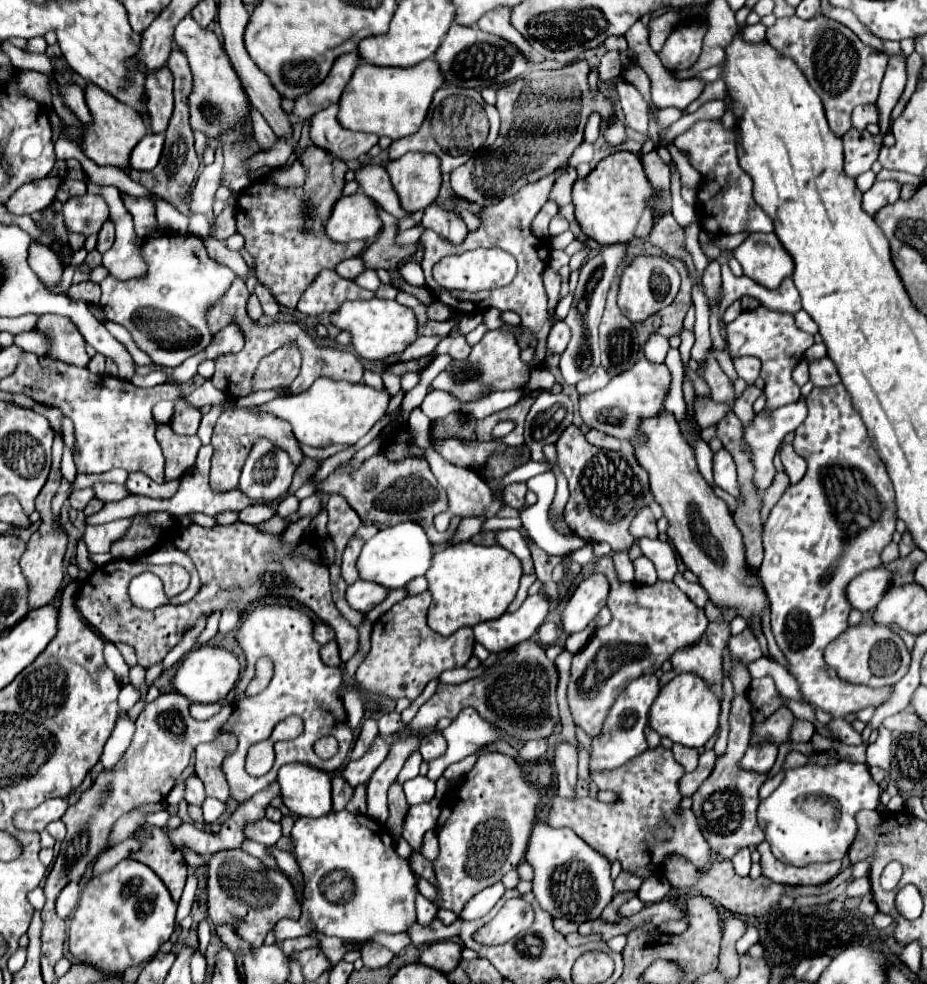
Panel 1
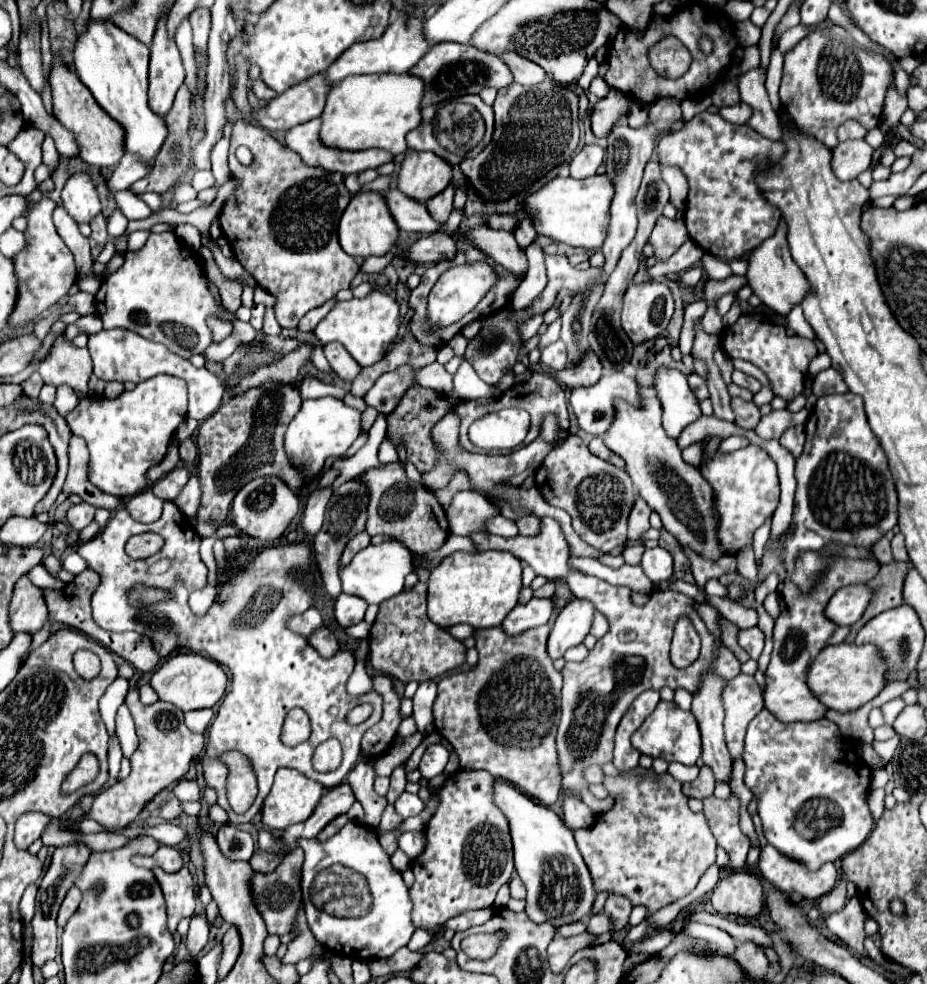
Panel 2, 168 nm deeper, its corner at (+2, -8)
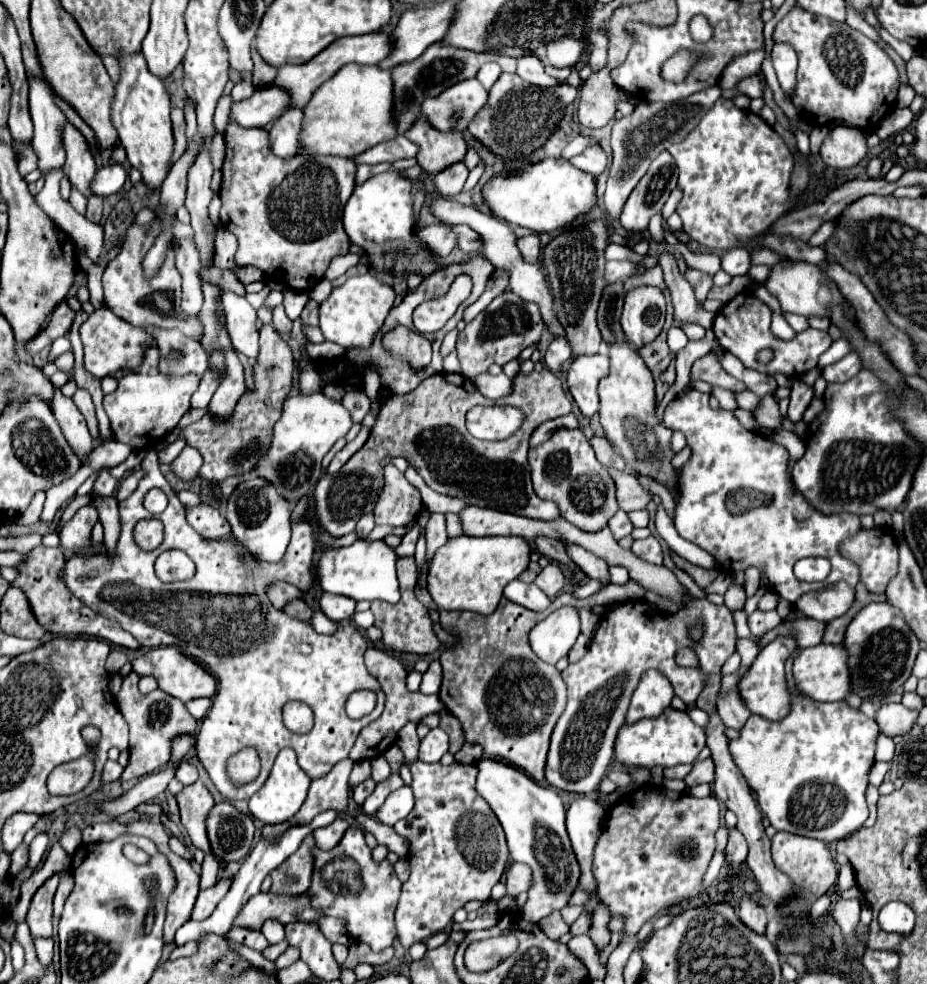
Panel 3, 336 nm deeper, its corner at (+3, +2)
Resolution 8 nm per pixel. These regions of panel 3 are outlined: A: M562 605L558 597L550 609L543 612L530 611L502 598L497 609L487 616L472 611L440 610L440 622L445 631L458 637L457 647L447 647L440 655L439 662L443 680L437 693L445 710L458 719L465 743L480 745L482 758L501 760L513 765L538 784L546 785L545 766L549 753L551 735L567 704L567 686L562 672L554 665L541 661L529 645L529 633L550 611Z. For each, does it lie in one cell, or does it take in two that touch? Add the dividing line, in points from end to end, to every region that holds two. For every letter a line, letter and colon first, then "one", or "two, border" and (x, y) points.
A: one

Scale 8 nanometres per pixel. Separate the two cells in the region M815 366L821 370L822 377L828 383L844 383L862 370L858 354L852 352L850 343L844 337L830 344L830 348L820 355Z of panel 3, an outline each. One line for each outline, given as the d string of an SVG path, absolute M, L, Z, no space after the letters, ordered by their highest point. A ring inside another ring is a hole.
M841 337L830 344L830 348L827 349L827 352L820 355L819 361L815 363L815 366L817 366L817 369L824 369L827 365L836 363L836 361L842 359L842 357L848 355L850 352L852 352L850 343L848 343L844 337Z
M850 352L842 359L821 369L821 375L828 383L844 383L862 370L862 362L857 353Z

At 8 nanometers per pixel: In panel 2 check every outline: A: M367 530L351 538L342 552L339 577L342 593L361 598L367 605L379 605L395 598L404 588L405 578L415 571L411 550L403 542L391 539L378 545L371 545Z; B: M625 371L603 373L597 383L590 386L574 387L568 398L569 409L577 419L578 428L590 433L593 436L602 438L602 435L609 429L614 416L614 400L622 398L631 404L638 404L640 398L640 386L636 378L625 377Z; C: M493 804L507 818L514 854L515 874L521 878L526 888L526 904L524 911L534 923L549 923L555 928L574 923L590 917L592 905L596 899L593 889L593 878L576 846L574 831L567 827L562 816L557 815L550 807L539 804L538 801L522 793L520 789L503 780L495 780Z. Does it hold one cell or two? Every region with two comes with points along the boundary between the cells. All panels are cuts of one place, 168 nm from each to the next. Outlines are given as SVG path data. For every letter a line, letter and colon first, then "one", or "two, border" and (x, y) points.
A: two, border (370, 544), (361, 549), (346, 564), (340, 566)
B: one
C: one

